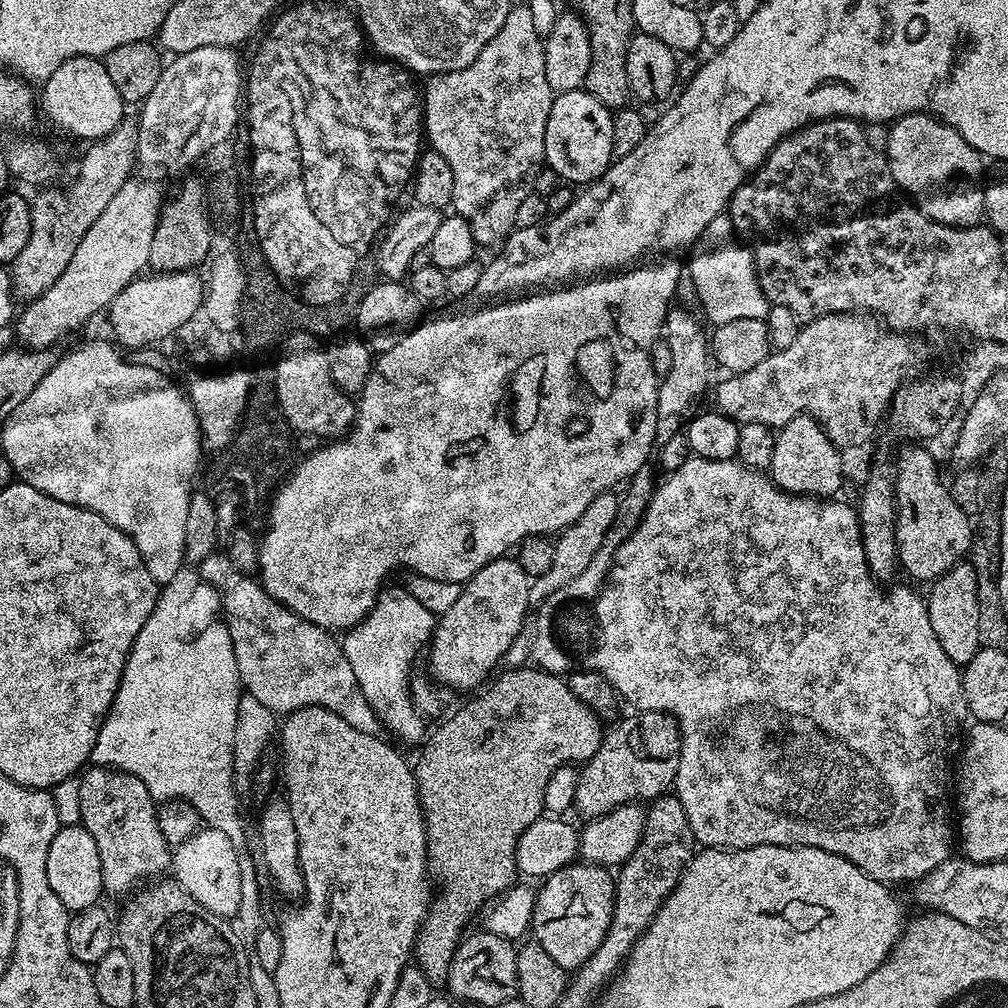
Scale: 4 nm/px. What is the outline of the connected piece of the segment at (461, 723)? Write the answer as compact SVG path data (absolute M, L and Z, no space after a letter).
M512 666L504 671L501 671L487 687L477 691L475 695L468 698L473 698L473 700L466 701L453 716L446 717L447 715L445 715L443 719L439 721L441 724L438 725L433 732L431 729L431 731L427 733L426 739L422 744L424 749L421 750L420 757L414 760L416 785L418 786L418 794L420 795L420 805L424 811L424 829L426 830L426 838L428 839L428 875L435 883L436 880L440 883L440 893L438 893L437 896L435 893L435 895L431 897L428 905L428 914L424 918L424 925L420 927L420 933L416 935L414 964L415 967L424 971L428 980L433 982L439 982L439 980L440 982L447 981L448 971L452 965L452 959L456 954L456 948L466 932L464 927L466 927L480 911L481 915L493 901L503 896L509 888L517 883L518 869L516 866L516 847L518 846L518 838L522 838L526 826L530 826L535 820L539 820L541 816L545 815L544 795L546 794L546 782L550 782L550 774L554 774L556 768L564 765L583 765L584 761L589 760L598 750L600 743L604 741L604 734L606 731L605 725L596 715L594 715L594 713L592 713L590 706L586 706L572 693L568 681L564 676L554 676L535 666Z

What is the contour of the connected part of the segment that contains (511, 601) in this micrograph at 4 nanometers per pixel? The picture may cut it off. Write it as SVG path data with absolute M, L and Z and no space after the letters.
M501 558L482 566L478 574L464 581L458 602L435 621L435 631L427 649L427 671L431 679L456 692L471 693L479 689L501 667L514 641L521 639L523 632L520 631L524 628L528 608L530 578L526 570L522 570L519 559Z

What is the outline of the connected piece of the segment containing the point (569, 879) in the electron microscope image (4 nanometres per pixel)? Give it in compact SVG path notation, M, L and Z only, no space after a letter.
M573 862L567 864L562 870L543 877L541 888L536 892L536 905L532 915L530 929L534 940L542 944L543 949L558 962L559 966L567 970L581 968L602 946L602 938L606 938L606 930L612 924L612 911L614 910L614 898L616 897L616 881L613 873L607 867L587 862Z

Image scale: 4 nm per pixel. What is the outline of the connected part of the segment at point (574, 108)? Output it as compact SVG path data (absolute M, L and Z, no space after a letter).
M586 90L559 93L553 99L550 114L546 118L545 165L554 169L561 181L572 186L587 186L598 179L614 159L613 115L613 109L598 102L598 98Z

